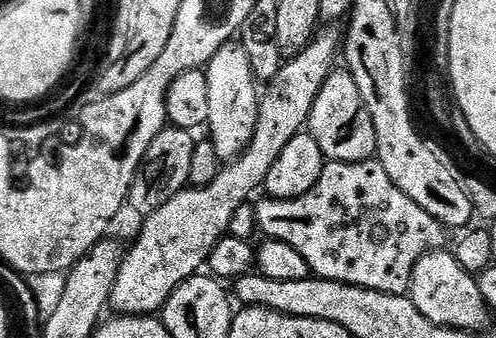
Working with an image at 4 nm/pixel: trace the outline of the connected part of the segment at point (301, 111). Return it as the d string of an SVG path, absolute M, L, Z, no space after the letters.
M333 25L322 28L305 51L286 60L273 80L266 84L260 98L257 127L247 150L224 164L209 186L183 189L164 207L144 218L139 237L124 254L111 292L111 305L116 314L158 314L176 287L206 266L213 247L226 236L233 213L266 184L269 170L281 151L290 139L304 130L325 79L336 68L337 53L340 54L342 45L340 28Z

